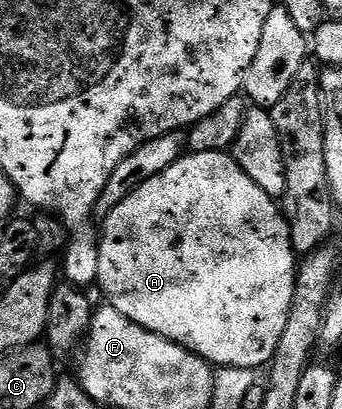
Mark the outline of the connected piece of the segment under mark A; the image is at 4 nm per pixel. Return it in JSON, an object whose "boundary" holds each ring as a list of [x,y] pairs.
{"boundary":[[[188,152],[180,157],[173,167],[161,171],[161,175],[153,175],[141,187],[131,190],[111,213],[106,214],[107,226],[101,229],[99,239],[99,280],[98,288],[103,288],[106,304],[112,305],[125,319],[133,319],[141,327],[183,346],[191,353],[202,357],[208,365],[219,369],[254,369],[270,366],[273,355],[277,351],[277,343],[281,343],[281,335],[285,335],[285,323],[289,323],[289,311],[295,294],[295,274],[297,272],[297,254],[291,246],[291,226],[276,198],[270,197],[241,167],[234,156],[221,153]]]}

